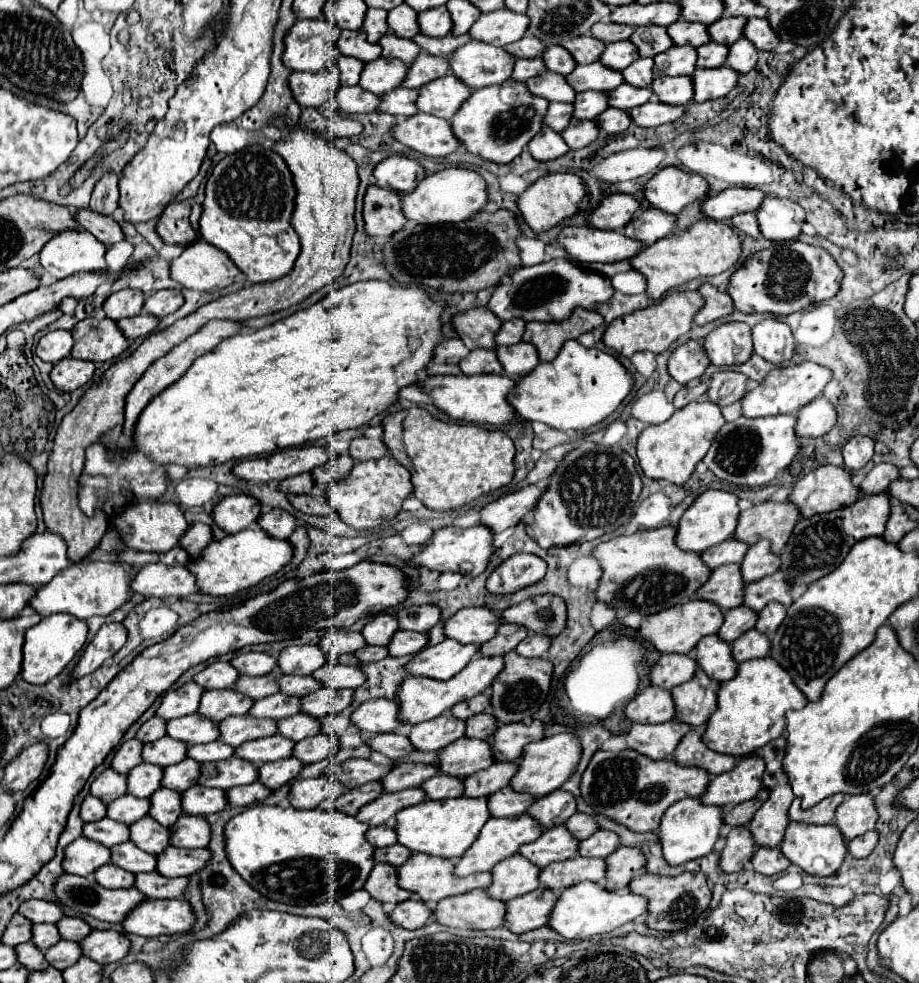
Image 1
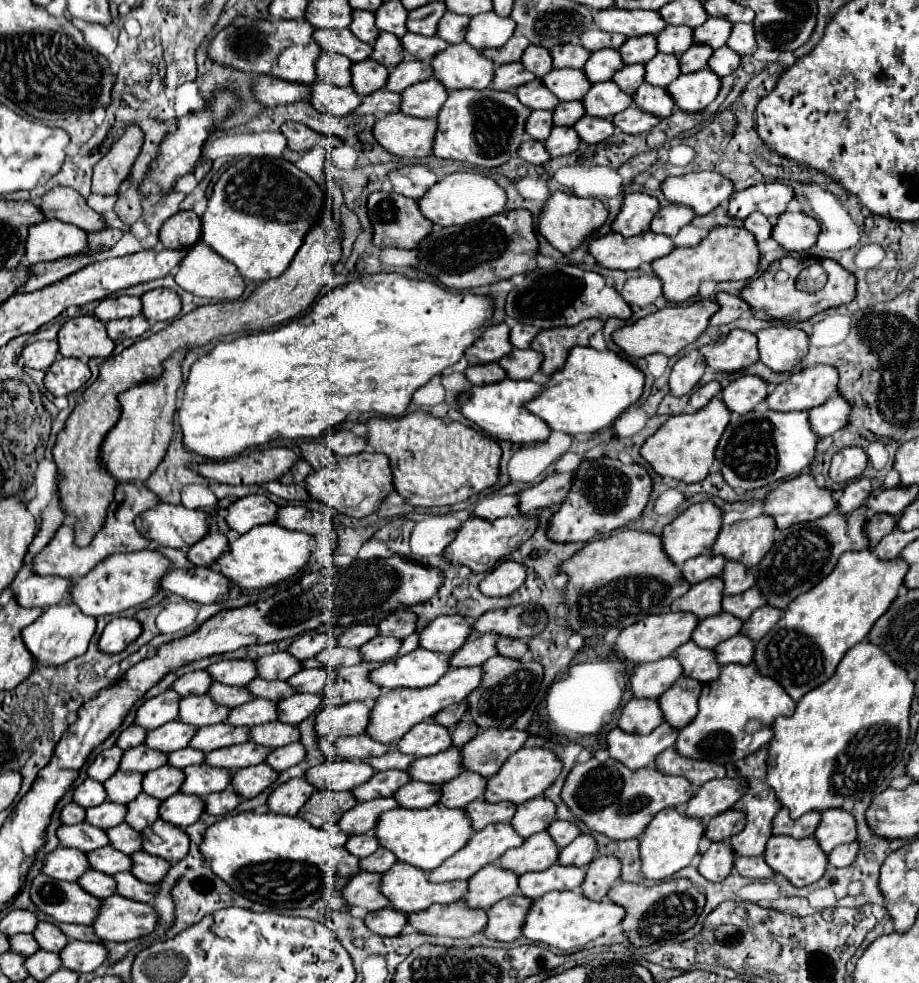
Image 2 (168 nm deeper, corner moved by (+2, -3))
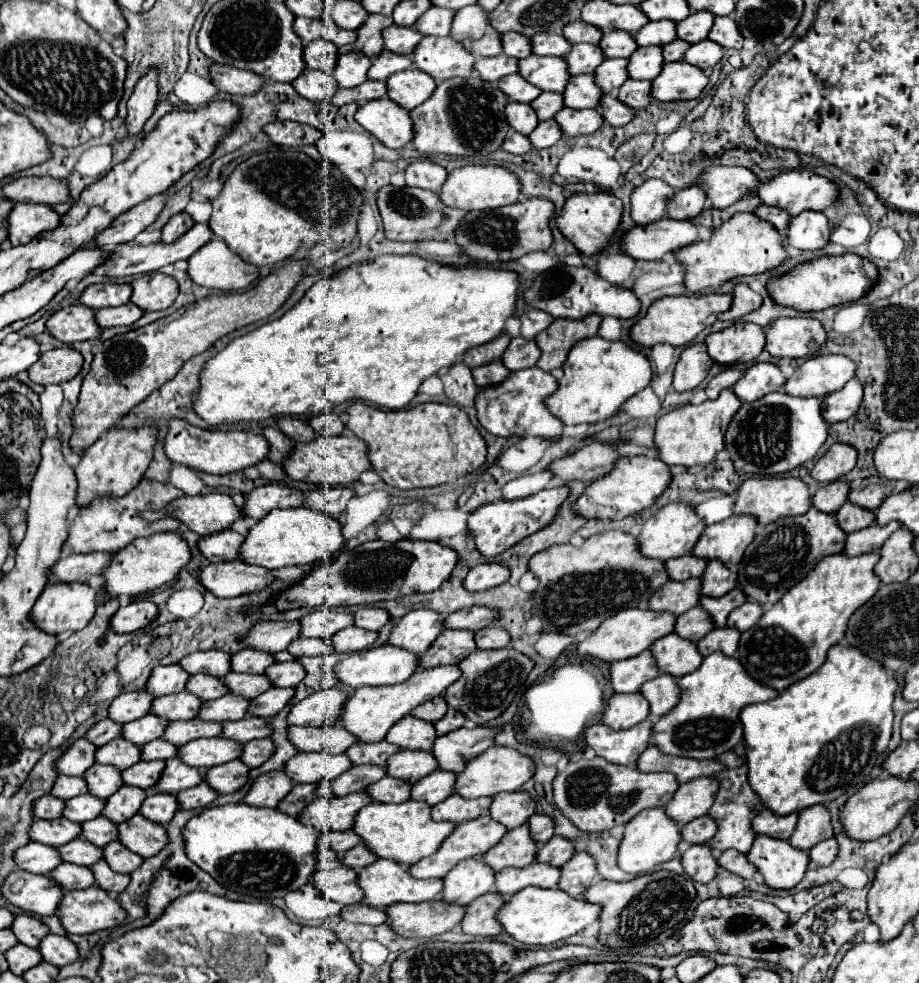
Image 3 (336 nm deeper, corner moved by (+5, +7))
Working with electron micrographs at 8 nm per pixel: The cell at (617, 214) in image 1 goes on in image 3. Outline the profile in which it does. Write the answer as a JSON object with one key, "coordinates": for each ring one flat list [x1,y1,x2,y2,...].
{"coordinates":[[645,180,631,196,631,216,637,224,653,224,667,216,667,204,675,190,663,180]]}

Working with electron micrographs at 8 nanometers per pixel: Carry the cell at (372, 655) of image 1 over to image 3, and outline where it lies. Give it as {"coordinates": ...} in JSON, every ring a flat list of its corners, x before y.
{"coordinates":[[297,638,295,644,289,644,287,652,293,654,295,658,301,658,301,656,317,656,317,654,323,656,331,652,331,648,323,638]]}

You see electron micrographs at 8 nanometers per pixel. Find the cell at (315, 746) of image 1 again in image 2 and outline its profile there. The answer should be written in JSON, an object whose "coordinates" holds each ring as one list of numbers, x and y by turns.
{"coordinates":[[292,742,292,744,288,744,288,746,276,748,276,750,272,750,272,754,266,758,266,762,268,762,274,770,278,770,278,772,282,772,282,770,286,770,286,768,290,768,290,766,296,766,296,764,300,764,302,760,304,760,304,746,300,746,300,742]]}

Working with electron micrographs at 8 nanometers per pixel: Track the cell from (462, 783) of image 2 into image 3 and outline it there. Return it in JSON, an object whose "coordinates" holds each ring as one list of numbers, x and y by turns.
{"coordinates":[[435,770,411,786,411,800,421,800,433,806,453,794,453,784,455,784,453,772]]}

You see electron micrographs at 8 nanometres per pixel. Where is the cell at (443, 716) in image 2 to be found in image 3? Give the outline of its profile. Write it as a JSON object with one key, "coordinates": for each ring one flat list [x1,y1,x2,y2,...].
{"coordinates":[[437,696,437,698,427,700,425,704,413,708,411,716,427,720,427,722,435,722,435,720,441,720,445,716,445,712,447,712,447,702,443,700,443,696]]}

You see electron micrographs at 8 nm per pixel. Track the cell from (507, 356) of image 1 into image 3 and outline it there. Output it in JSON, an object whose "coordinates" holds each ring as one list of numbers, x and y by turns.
{"coordinates":[[513,338,511,344,507,346,501,362,513,372,517,370,525,370,525,368,531,368,537,364,541,356,541,350,539,346,533,342,533,340,525,340,525,338]]}

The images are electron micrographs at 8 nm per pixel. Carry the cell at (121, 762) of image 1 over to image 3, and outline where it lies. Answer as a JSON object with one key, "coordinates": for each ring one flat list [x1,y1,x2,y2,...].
{"coordinates":[[75,740,57,760,55,760,55,770,57,774,65,776,83,776,83,772,95,762,95,746,87,740]]}

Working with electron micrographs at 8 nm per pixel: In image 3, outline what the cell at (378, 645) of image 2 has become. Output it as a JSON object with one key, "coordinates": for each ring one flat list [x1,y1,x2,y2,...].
{"coordinates":[[357,626,343,628,343,632,337,632,337,636,327,636,327,644,333,644,333,652,359,652,369,648,377,638,377,632,369,632]]}

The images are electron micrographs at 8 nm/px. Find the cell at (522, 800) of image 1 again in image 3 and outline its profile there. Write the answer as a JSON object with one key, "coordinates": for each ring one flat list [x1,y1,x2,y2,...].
{"coordinates":[[453,794,453,796,445,798,443,802,439,802,431,808,431,818,461,824,461,822,475,820,479,816,489,814,489,804,491,804,491,798,465,800,465,798]]}

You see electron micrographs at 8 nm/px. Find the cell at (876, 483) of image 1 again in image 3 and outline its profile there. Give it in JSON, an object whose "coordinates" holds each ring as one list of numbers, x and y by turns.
{"coordinates":[[837,480,837,482,831,482,831,484,825,484,821,486,813,496,811,496,811,504,819,510,819,512,835,512,845,500,847,500,847,492,849,492,849,486,847,482,843,480]]}

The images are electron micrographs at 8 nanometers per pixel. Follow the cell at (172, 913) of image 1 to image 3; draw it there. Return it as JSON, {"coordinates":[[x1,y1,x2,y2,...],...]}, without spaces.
{"coordinates":[[93,886,65,892,57,908,57,918,67,934,91,934,119,926,125,910,105,890]]}

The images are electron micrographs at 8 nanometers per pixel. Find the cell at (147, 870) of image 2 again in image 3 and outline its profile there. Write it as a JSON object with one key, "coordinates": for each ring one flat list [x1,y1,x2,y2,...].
{"coordinates":[[113,840,107,846,103,846,103,858,109,864,109,868,113,868,113,872,119,874,131,874,143,862,141,856,129,852,123,844,119,844,119,840]]}

